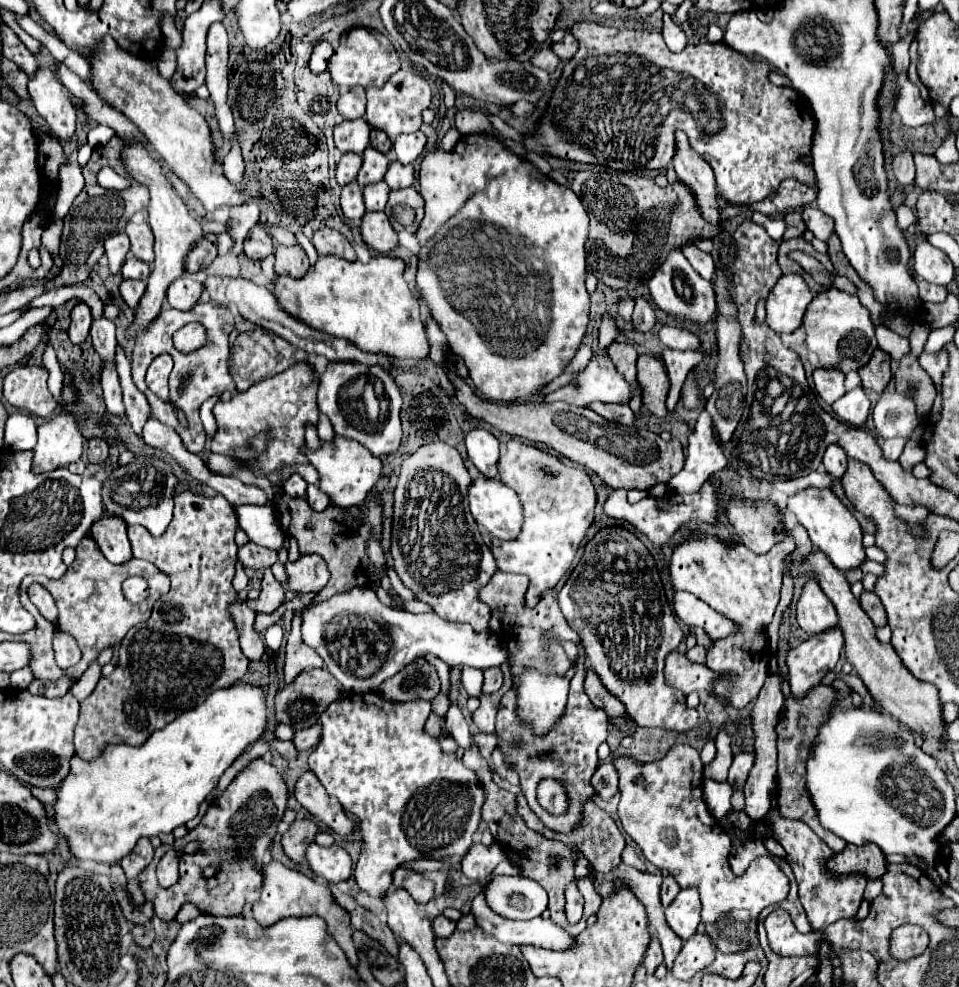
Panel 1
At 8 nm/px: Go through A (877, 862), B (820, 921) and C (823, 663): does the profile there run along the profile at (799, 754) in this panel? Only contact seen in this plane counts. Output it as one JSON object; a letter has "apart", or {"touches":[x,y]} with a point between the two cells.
{"A":{"touches":[842,849]},"B":{"touches":[808,826]},"C":{"touches":[805,692]}}

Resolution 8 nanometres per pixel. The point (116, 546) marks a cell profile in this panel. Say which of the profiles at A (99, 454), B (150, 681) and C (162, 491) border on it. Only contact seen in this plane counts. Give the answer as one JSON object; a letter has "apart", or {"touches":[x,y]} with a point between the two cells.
{"A":"apart","B":{"touches":[129,541]},"C":{"touches":[117,517]}}

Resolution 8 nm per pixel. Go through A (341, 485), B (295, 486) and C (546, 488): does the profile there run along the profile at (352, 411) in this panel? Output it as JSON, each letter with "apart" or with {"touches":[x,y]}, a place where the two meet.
{"A":{"touches":[360,444]},"B":"apart","C":"apart"}

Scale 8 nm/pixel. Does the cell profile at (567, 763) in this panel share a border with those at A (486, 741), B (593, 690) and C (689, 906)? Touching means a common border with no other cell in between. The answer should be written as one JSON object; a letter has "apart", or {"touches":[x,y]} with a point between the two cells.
{"A":{"touches":[499,738]},"B":{"touches":[590,699]},"C":"apart"}

